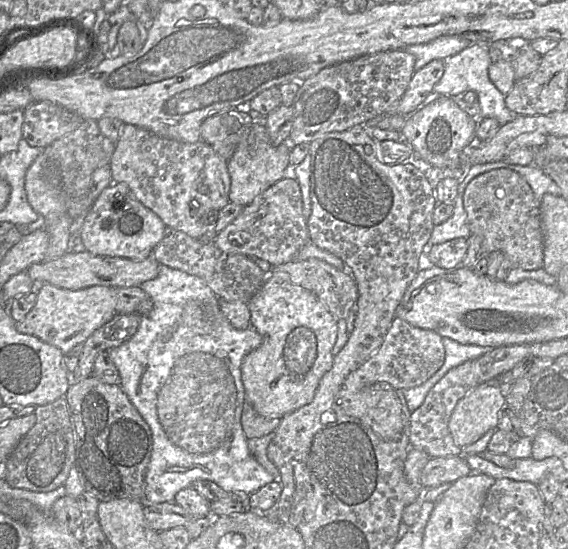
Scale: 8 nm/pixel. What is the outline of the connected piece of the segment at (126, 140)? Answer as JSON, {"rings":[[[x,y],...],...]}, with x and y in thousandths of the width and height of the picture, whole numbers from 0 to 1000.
{"rings":[[[218,226],[211,250],[204,260],[201,279],[194,293],[197,333],[220,333],[236,350],[241,364],[255,377],[269,384],[296,412],[320,421],[331,430],[350,435],[357,428],[375,428],[379,404],[384,388],[405,368],[405,337],[407,326],[400,306],[400,293],[387,286],[371,268],[371,264],[352,255],[345,260],[324,260],[303,253],[282,250],[261,237],[231,226]]]}

